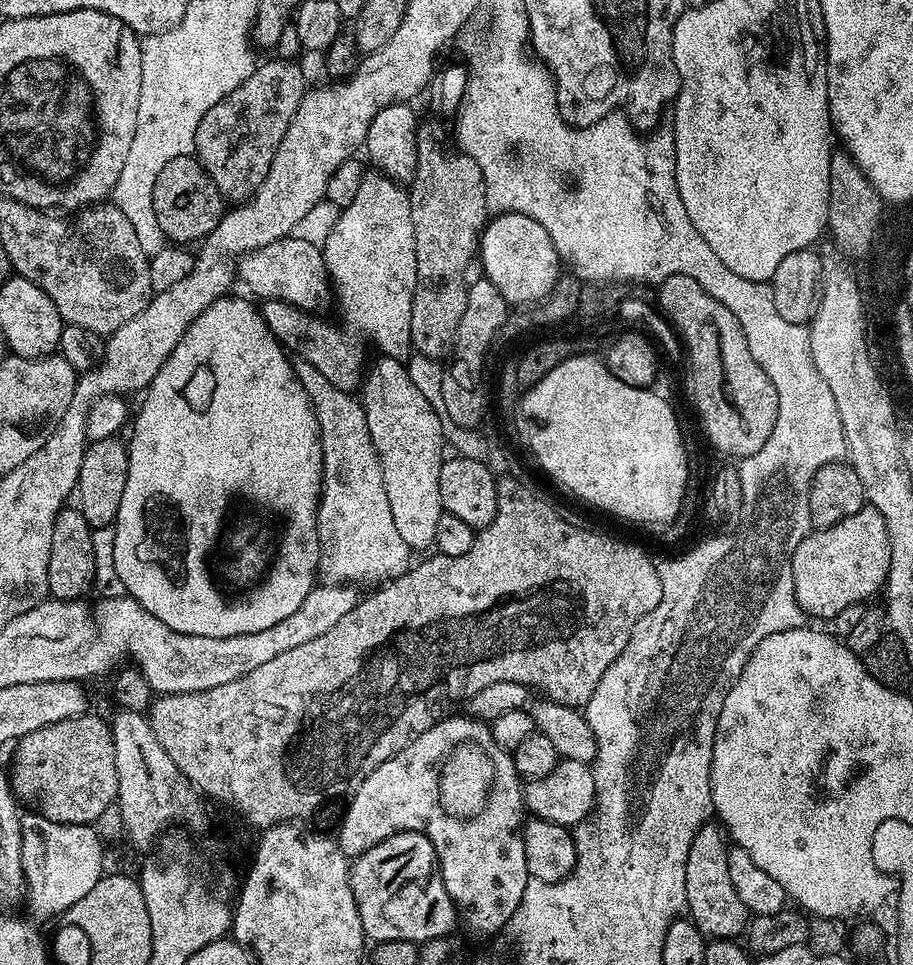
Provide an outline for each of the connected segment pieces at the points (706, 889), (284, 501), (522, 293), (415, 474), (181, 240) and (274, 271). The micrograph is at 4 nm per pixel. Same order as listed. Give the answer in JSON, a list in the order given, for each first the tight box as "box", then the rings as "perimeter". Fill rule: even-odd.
[{"box":[686,822,750,940],"perimeter":[[[709,822],[694,834],[694,842],[690,842],[690,854],[686,858],[686,912],[696,929],[712,940],[743,937],[750,923],[748,908],[742,898],[738,898],[738,890],[734,890],[734,882],[730,880],[729,849],[728,829],[719,822]]]},{"box":[114,294,324,638],"perimeter":[[[229,294],[223,296],[221,300],[214,301],[203,314],[194,318],[194,322],[186,330],[186,334],[182,334],[178,346],[174,346],[170,358],[166,358],[162,370],[158,370],[158,374],[148,385],[146,395],[143,397],[143,399],[145,398],[144,405],[141,406],[140,413],[136,416],[136,425],[132,428],[132,441],[127,441],[126,444],[128,477],[126,478],[126,490],[122,490],[122,506],[118,506],[114,525],[116,530],[114,534],[114,567],[119,577],[122,578],[122,582],[125,583],[127,595],[131,596],[133,600],[137,600],[150,614],[154,614],[159,620],[166,622],[166,626],[170,626],[182,634],[201,636],[202,638],[230,638],[238,634],[254,634],[258,630],[267,630],[269,626],[274,626],[274,622],[282,622],[282,618],[290,618],[290,614],[294,614],[294,610],[298,610],[298,606],[302,606],[302,602],[306,602],[306,594],[310,594],[310,590],[317,587],[318,579],[316,580],[316,576],[318,577],[320,572],[320,529],[316,526],[320,490],[324,479],[324,447],[320,441],[320,423],[316,417],[316,409],[310,402],[302,382],[292,370],[292,360],[289,353],[284,345],[278,343],[274,338],[270,326],[266,326],[264,315],[260,312],[259,307],[255,303],[252,305],[251,299],[248,300],[243,300],[242,297],[235,296],[235,294]]]},{"box":[478,212,562,306],"perimeter":[[[517,212],[496,214],[484,225],[484,231],[478,237],[478,259],[484,267],[484,275],[495,288],[500,291],[502,298],[512,306],[532,306],[549,296],[552,287],[562,275],[562,261],[556,253],[554,242],[550,242],[550,234],[534,218],[523,216]]]},{"box":[362,355,446,549],"perimeter":[[[381,355],[379,359],[362,384],[366,426],[380,459],[386,498],[390,498],[398,534],[402,534],[409,549],[431,549],[438,534],[438,518],[445,511],[440,471],[446,459],[446,424],[441,413],[432,409],[429,393],[410,382],[407,367],[397,357]]]},{"box":[154,155,226,246],"perimeter":[[[195,155],[179,156],[162,166],[158,182],[154,182],[154,214],[158,214],[161,233],[172,239],[169,241],[180,246],[191,245],[191,240],[203,241],[218,226],[225,211],[226,199]]]},{"box":[238,236,330,313],"perimeter":[[[286,236],[270,246],[262,246],[248,255],[239,257],[238,276],[248,283],[253,297],[264,300],[285,300],[303,308],[305,312],[319,313],[320,307],[330,296],[330,277],[324,264],[324,253],[317,245],[300,241],[294,236]],[[256,295],[256,296],[255,296]]]}]

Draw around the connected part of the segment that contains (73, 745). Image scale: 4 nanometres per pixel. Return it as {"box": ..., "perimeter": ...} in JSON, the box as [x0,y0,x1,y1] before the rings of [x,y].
{"box":[10,714,118,824],"perimeter":[[[93,714],[73,716],[17,741],[10,782],[17,795],[37,798],[39,813],[55,824],[92,824],[117,801],[118,778],[109,723]]]}

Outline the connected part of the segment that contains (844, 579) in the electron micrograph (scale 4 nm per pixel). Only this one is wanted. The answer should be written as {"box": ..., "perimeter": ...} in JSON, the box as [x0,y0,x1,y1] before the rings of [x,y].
{"box":[792,506,892,622],"perimeter":[[[866,506],[862,510],[858,510],[858,514],[854,514],[850,518],[846,518],[840,524],[836,524],[833,528],[822,528],[813,531],[811,534],[805,535],[803,542],[796,548],[796,553],[792,555],[792,569],[794,570],[794,590],[800,609],[803,610],[809,617],[817,616],[820,620],[828,620],[828,622],[835,621],[838,614],[842,614],[842,610],[847,608],[854,608],[863,605],[863,600],[868,600],[876,591],[883,589],[888,583],[888,571],[892,562],[892,542],[888,537],[888,527],[884,521],[884,516],[878,514],[878,510],[871,506]]]}

